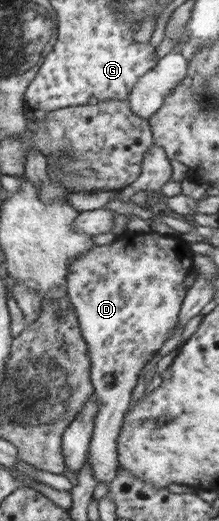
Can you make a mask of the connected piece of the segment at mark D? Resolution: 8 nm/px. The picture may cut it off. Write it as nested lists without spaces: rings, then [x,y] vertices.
[[[126,231],[109,245],[96,247],[72,262],[67,297],[78,314],[84,339],[90,347],[92,382],[100,404],[89,454],[99,482],[110,484],[119,473],[119,437],[126,409],[132,401],[132,391],[138,386],[140,373],[146,367],[146,363],[158,353],[158,349],[162,349],[164,341],[171,337],[187,299],[184,283],[188,273],[194,271],[194,254],[188,247],[178,247],[176,243],[185,241],[180,241],[178,235],[162,237],[157,232],[142,234]]]

